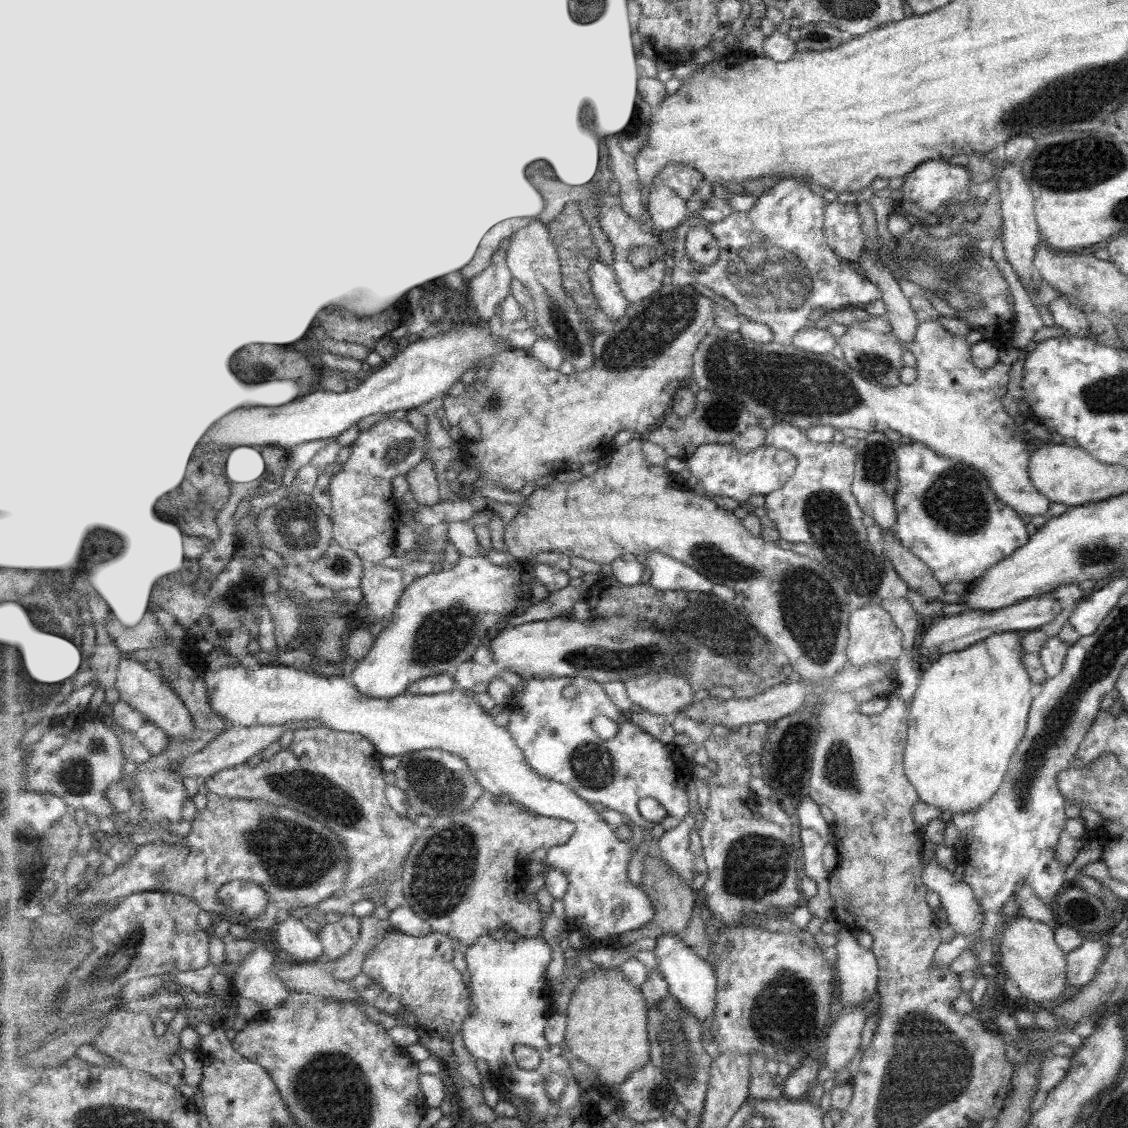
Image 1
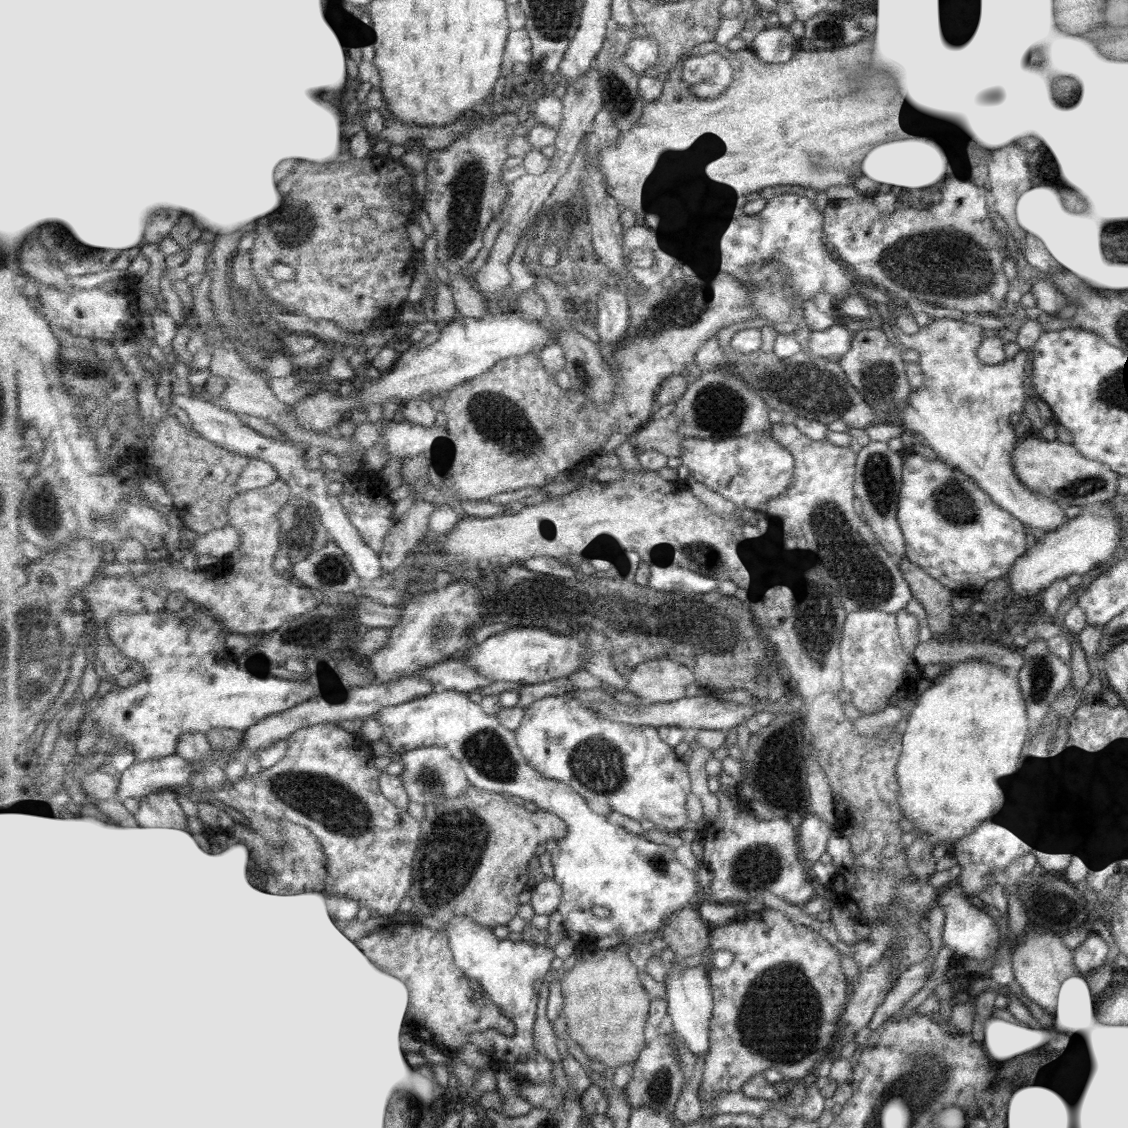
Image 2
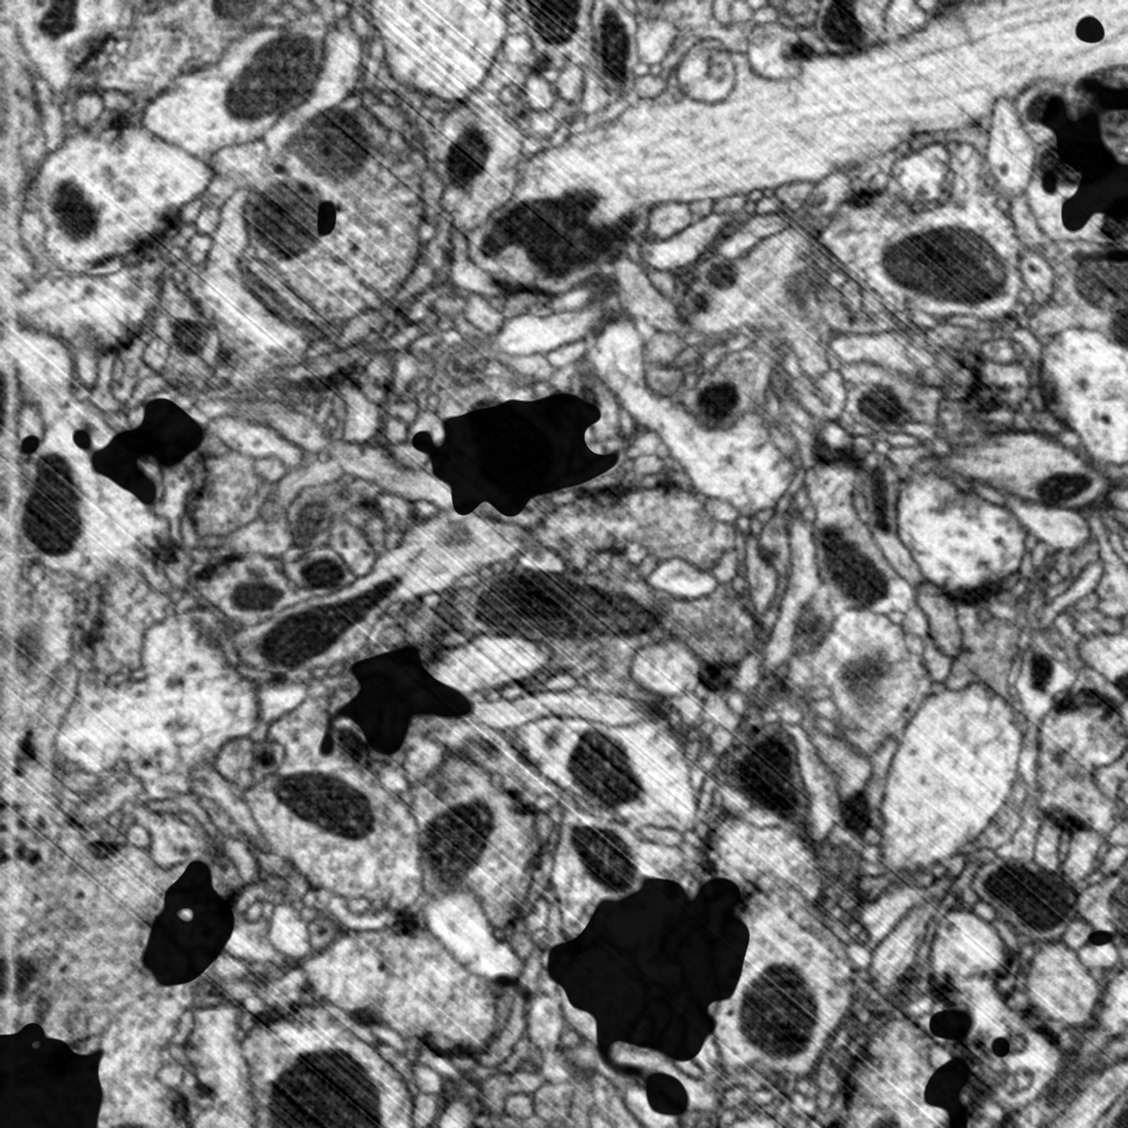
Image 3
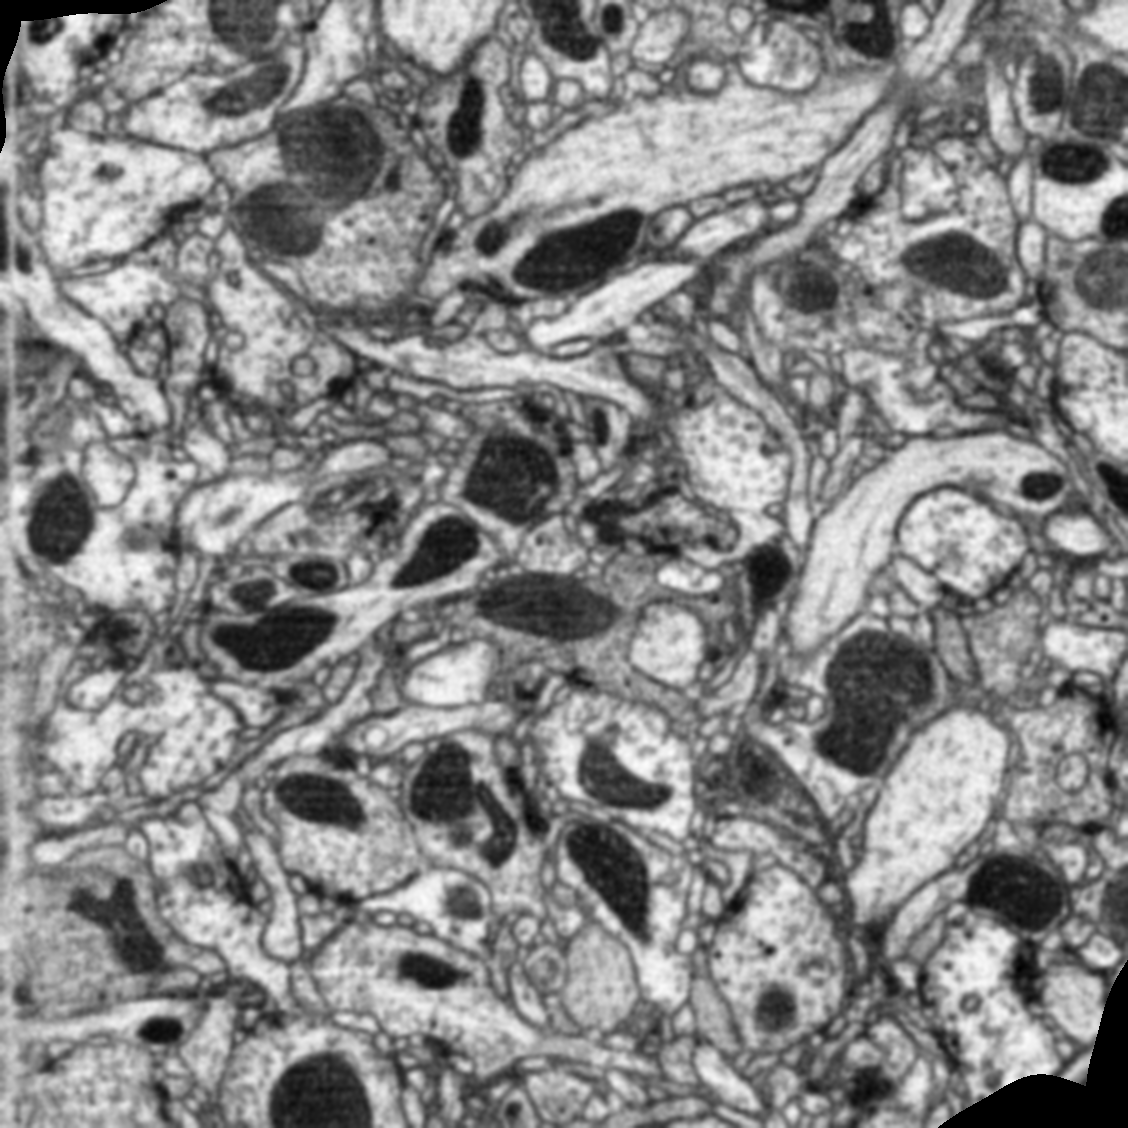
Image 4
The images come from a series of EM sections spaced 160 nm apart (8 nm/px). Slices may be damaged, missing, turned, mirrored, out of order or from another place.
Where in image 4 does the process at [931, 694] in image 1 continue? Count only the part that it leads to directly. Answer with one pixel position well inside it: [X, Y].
[938, 798]

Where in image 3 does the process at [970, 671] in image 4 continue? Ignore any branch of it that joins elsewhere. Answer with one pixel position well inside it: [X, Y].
[941, 615]

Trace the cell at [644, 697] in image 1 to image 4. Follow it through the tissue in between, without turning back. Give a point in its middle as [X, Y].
[671, 643]

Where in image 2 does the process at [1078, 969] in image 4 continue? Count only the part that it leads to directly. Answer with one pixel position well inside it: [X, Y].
[1044, 968]

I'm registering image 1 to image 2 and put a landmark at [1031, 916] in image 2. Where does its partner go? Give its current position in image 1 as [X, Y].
[1031, 916]

